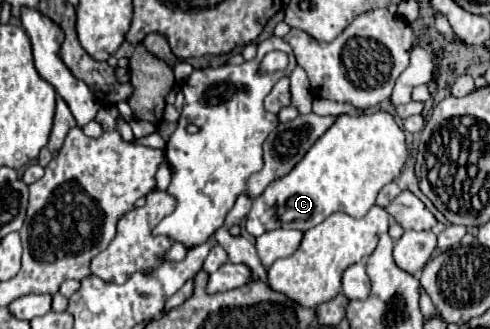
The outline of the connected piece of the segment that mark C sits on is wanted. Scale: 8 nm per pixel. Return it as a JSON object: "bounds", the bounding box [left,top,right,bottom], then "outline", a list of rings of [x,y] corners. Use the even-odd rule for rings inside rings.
{"bounds":[246,109,406,237],"outline":[[[378,109],[360,115],[338,115],[304,159],[252,201],[246,231],[252,237],[260,237],[278,227],[308,231],[338,211],[350,217],[362,217],[374,205],[378,191],[400,175],[406,157],[404,131],[388,111]]]}

